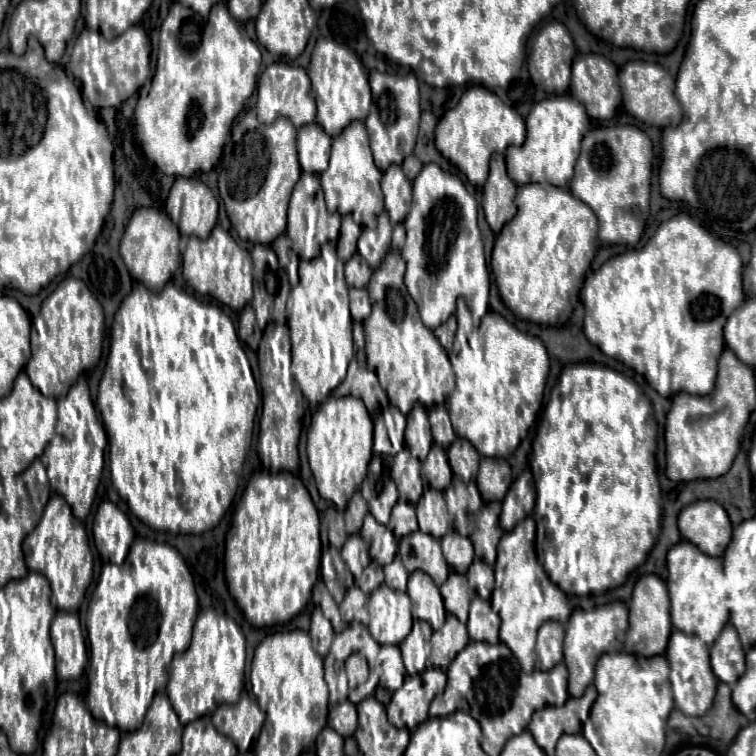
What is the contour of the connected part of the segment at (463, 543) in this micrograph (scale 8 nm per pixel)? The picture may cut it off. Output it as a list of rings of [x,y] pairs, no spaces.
[[[448,532],[440,542],[442,542],[442,552],[448,566],[454,572],[464,574],[474,560],[474,548],[472,548],[470,538],[460,536],[458,532]]]

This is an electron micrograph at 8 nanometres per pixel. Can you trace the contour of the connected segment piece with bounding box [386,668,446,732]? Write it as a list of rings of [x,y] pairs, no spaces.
[[[428,668],[420,676],[408,676],[404,686],[393,693],[390,704],[386,707],[388,720],[396,728],[406,728],[406,730],[414,732],[418,724],[428,720],[430,702],[436,696],[436,692],[444,690],[444,686],[446,686],[446,674],[442,670],[438,670],[438,668]]]

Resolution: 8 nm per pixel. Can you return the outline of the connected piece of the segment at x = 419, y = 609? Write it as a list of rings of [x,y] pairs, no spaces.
[[[416,570],[408,578],[408,596],[412,603],[412,617],[428,622],[434,630],[438,630],[446,620],[444,602],[440,596],[440,588],[426,574]]]

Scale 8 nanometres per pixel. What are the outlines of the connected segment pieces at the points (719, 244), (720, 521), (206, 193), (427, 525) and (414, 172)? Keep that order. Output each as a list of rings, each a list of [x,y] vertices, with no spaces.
[[[678,214],[666,222],[662,222],[656,230],[656,234],[648,240],[648,244],[644,248],[630,249],[622,254],[610,258],[606,264],[602,264],[602,268],[594,274],[590,274],[584,282],[582,288],[582,302],[584,302],[584,334],[586,338],[596,344],[606,356],[616,358],[620,362],[624,362],[626,366],[631,367],[635,372],[646,378],[646,381],[656,392],[660,392],[662,396],[672,396],[678,394],[682,390],[686,390],[688,394],[710,394],[710,390],[714,388],[716,382],[716,362],[724,350],[724,338],[722,338],[722,328],[726,324],[726,318],[744,302],[744,290],[742,290],[742,260],[740,254],[736,252],[736,248],[732,244],[726,244],[718,238],[712,238],[708,234],[708,230],[704,230],[700,224],[696,224],[688,214]]]
[[[714,500],[686,506],[678,516],[678,528],[684,540],[694,542],[708,556],[722,556],[732,538],[730,518]]]
[[[177,177],[166,199],[164,211],[182,236],[208,238],[218,220],[218,200],[199,179]]]
[[[426,490],[422,502],[416,504],[416,516],[419,530],[442,538],[448,530],[446,520],[446,502],[440,490]]]
[[[410,156],[410,158],[406,158],[406,162],[402,164],[402,170],[404,170],[404,174],[406,174],[410,180],[414,180],[414,178],[418,176],[418,172],[422,170],[422,162],[420,162],[416,156]]]

